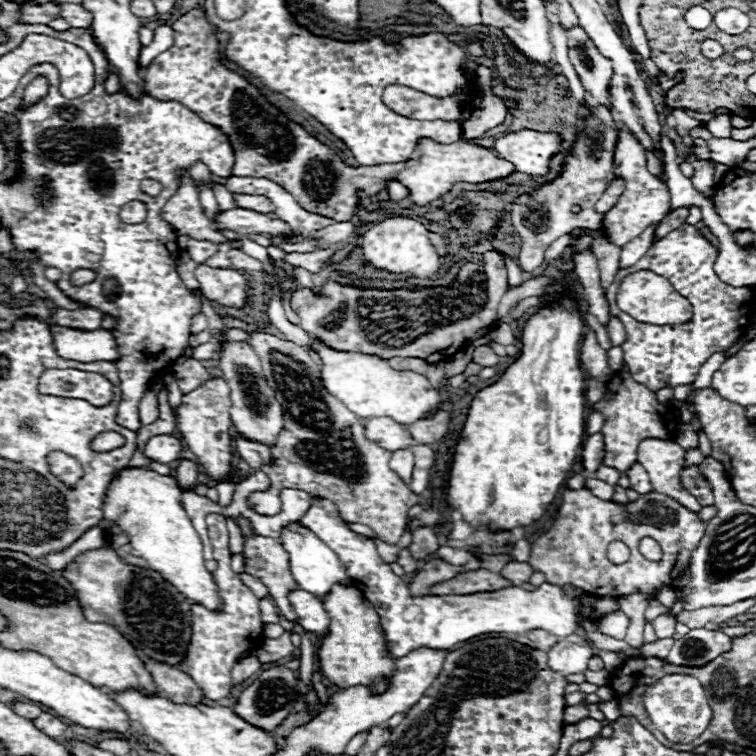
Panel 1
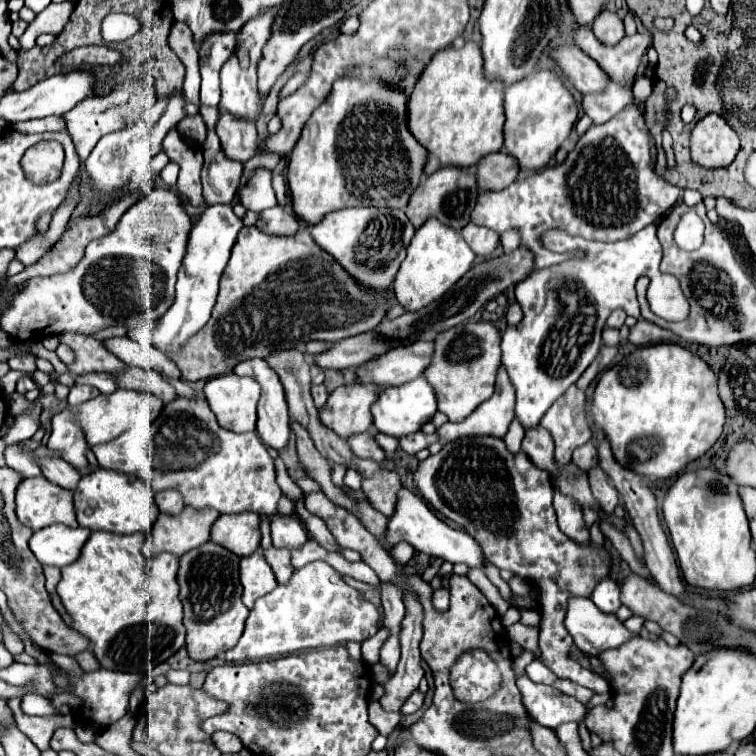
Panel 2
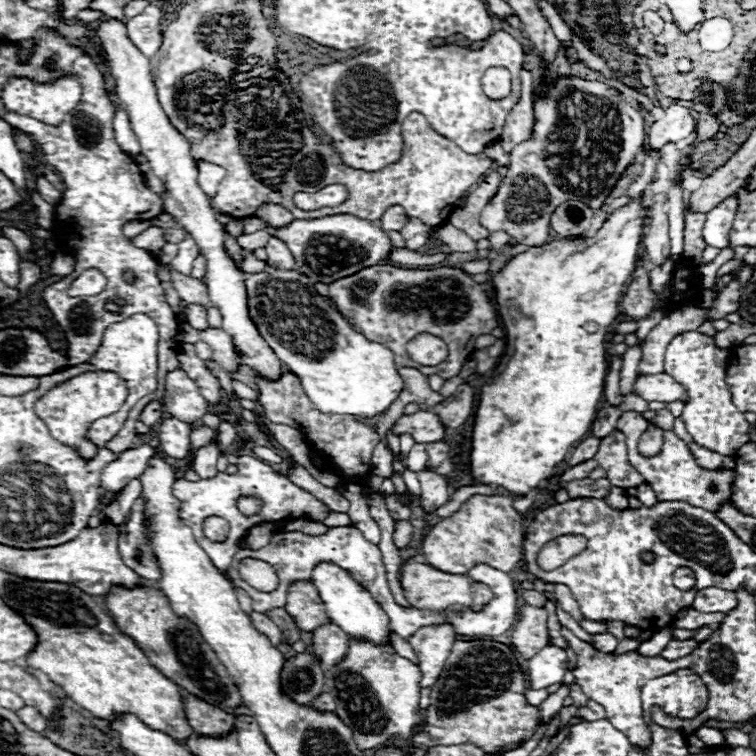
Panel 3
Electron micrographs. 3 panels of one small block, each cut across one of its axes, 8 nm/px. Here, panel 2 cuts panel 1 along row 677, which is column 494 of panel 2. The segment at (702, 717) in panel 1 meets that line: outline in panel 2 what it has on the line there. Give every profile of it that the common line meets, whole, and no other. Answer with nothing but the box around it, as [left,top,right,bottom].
[452,650,500,702]

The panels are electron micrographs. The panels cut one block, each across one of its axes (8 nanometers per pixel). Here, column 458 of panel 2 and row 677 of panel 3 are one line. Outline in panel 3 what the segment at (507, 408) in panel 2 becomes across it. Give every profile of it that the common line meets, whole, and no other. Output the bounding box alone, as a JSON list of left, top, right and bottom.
[408,624,456,688]

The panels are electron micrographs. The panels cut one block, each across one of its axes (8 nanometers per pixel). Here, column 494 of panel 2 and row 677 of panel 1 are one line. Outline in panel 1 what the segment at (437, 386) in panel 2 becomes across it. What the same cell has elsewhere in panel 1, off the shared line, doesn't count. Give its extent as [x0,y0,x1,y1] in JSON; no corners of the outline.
[318,584,394,692]

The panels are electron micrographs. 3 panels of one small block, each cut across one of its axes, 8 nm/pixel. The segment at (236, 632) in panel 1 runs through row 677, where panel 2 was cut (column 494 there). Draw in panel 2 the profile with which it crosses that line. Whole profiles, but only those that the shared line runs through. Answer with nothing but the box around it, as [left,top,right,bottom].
[472,106,682,270]

